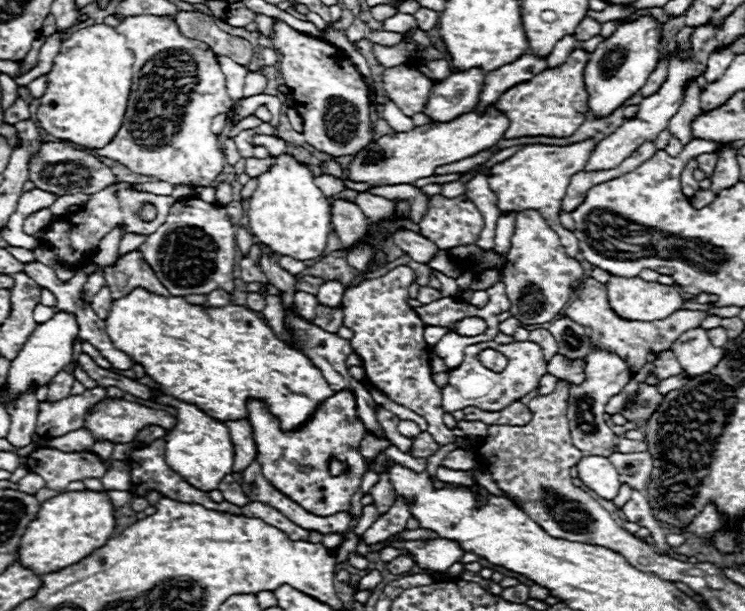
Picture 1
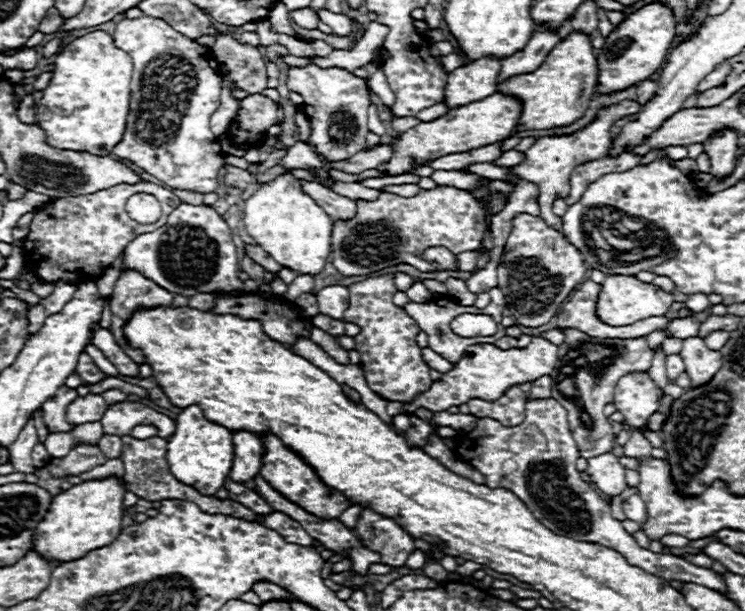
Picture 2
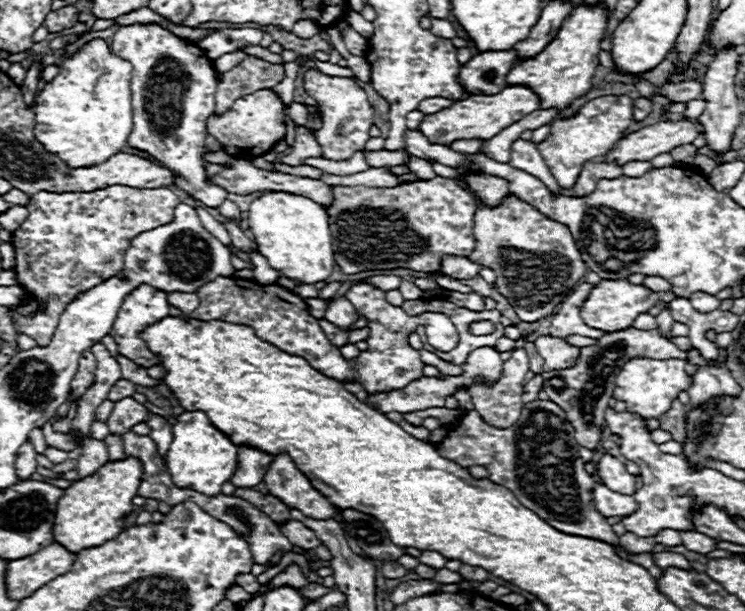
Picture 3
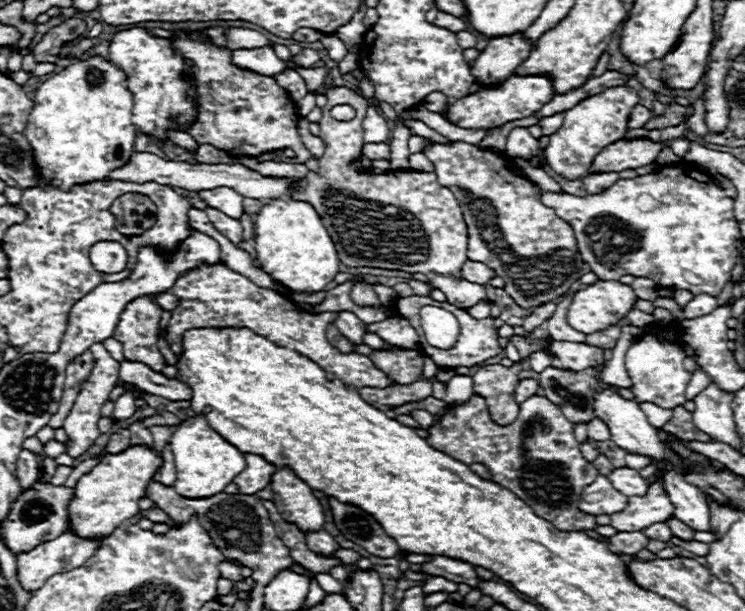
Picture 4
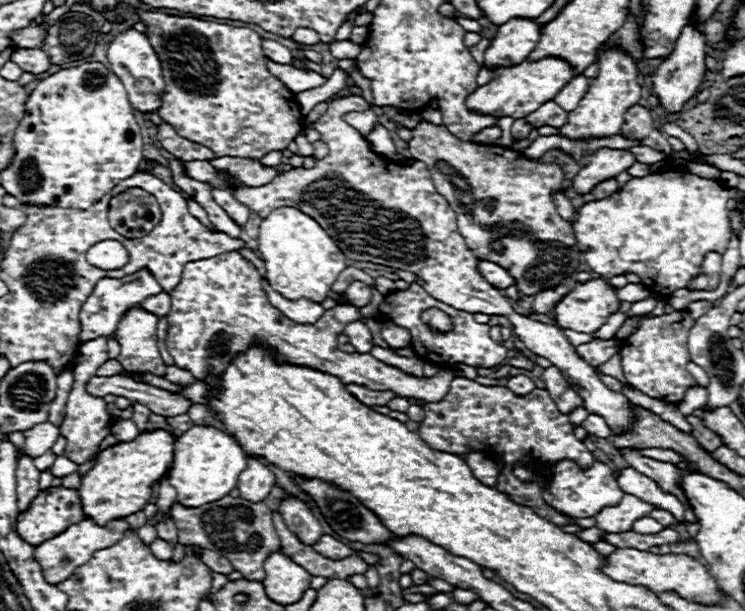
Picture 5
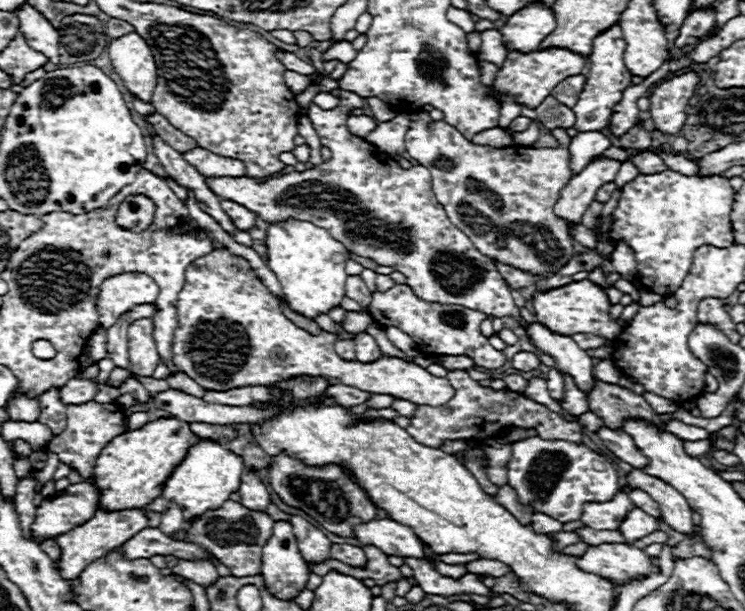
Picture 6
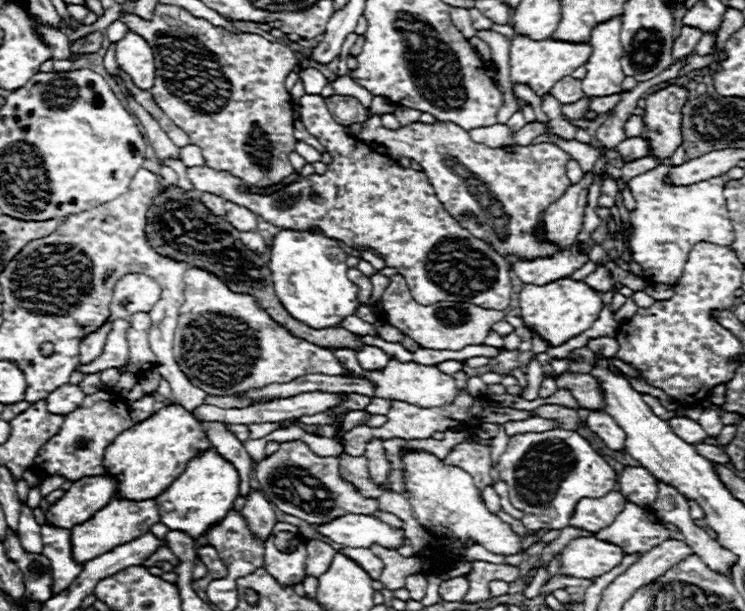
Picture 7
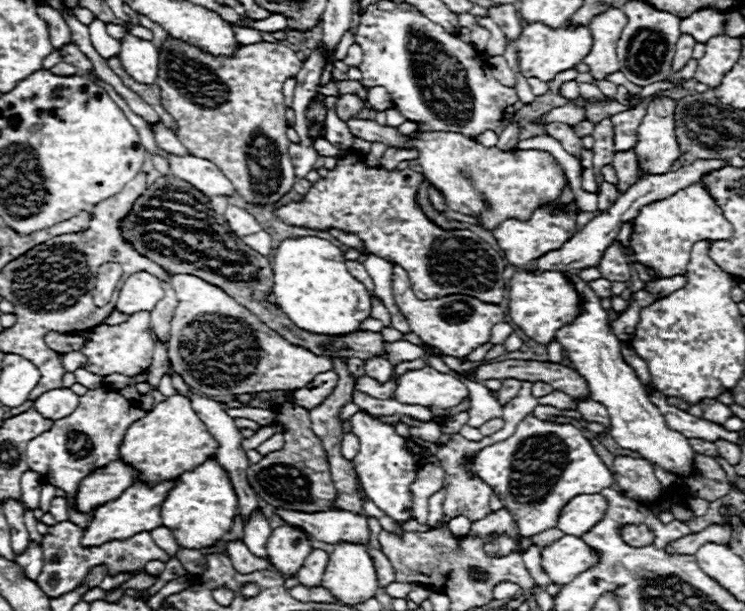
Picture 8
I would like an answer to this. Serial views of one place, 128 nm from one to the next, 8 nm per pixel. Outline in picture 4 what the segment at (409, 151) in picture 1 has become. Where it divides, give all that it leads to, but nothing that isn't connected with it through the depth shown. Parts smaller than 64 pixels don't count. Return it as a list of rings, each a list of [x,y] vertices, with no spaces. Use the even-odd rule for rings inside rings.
[[[510,76],[504,84],[494,86],[494,88],[482,88],[480,92],[474,92],[458,102],[454,102],[448,108],[446,120],[454,126],[460,128],[472,128],[472,130],[480,130],[480,128],[496,128],[502,126],[506,122],[512,120],[520,120],[520,118],[528,118],[534,112],[538,112],[544,104],[548,104],[554,98],[552,86],[548,78],[542,76],[534,76],[534,78],[522,78],[522,76]]]

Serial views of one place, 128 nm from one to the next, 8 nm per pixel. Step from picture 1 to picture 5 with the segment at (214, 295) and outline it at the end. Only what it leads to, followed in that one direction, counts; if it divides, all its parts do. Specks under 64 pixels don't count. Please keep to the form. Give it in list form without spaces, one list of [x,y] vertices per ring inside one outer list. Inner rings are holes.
[[[166,292],[162,294],[156,294],[154,298],[146,298],[146,302],[140,302],[138,306],[142,306],[142,310],[146,308],[148,312],[154,312],[158,316],[166,316],[170,312],[170,296]]]

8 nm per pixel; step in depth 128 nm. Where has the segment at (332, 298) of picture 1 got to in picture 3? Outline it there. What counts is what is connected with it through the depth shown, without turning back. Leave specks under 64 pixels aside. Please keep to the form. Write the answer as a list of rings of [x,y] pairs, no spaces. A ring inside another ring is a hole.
[[[346,296],[334,300],[328,304],[326,312],[324,312],[324,318],[336,326],[342,326],[342,328],[348,328],[350,330],[350,324],[354,324],[358,320],[358,314],[354,310],[354,306],[348,302]]]

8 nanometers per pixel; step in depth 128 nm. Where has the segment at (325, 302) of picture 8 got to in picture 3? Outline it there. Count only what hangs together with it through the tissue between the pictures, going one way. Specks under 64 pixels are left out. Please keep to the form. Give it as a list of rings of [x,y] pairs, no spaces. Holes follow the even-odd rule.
[[[264,192],[250,204],[246,220],[260,254],[274,270],[280,270],[282,276],[304,284],[316,284],[332,274],[334,250],[324,206],[288,192]]]

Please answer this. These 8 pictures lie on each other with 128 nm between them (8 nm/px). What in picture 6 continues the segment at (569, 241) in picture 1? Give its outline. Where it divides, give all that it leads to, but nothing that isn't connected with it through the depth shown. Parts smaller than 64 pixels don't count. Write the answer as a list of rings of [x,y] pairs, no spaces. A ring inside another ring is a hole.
[[[612,26],[610,32],[594,38],[594,50],[590,54],[590,74],[586,78],[584,90],[580,92],[578,104],[572,108],[576,114],[576,122],[572,126],[574,130],[592,132],[592,130],[604,130],[610,126],[612,108],[622,100],[624,90],[632,86],[632,74],[624,66],[624,52],[626,52],[626,42],[620,26]]]

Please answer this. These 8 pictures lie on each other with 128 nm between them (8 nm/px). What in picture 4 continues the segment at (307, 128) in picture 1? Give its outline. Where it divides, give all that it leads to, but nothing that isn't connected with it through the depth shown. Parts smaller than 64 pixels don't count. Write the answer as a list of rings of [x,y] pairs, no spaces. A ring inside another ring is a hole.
[[[346,86],[330,88],[324,96],[328,102],[322,108],[320,138],[326,144],[326,152],[320,158],[320,172],[310,172],[304,186],[294,190],[290,196],[310,202],[314,210],[322,214],[322,222],[326,222],[326,230],[330,230],[340,262],[344,266],[426,274],[430,278],[428,286],[444,290],[448,302],[458,308],[470,308],[480,300],[488,300],[480,284],[460,278],[462,262],[468,260],[468,226],[456,196],[448,188],[440,186],[436,174],[430,172],[394,170],[370,176],[366,170],[350,168],[348,164],[360,156],[364,146],[362,120],[366,118],[368,102]],[[338,104],[352,106],[356,116],[346,122],[334,120],[330,110]]]

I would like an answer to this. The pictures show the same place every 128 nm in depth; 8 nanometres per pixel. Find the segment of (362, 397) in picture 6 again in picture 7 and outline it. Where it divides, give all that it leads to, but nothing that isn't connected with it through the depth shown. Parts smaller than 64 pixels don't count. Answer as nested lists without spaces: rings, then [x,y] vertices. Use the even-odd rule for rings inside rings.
[[[304,392],[304,394],[292,396],[292,398],[280,398],[280,400],[254,404],[254,406],[246,406],[246,408],[220,408],[220,406],[212,406],[212,404],[202,404],[192,410],[192,416],[198,418],[200,422],[224,422],[224,424],[246,424],[246,426],[258,424],[258,422],[282,422],[282,420],[292,420],[292,418],[324,412],[324,410],[340,404],[342,398],[346,398],[344,392]]]

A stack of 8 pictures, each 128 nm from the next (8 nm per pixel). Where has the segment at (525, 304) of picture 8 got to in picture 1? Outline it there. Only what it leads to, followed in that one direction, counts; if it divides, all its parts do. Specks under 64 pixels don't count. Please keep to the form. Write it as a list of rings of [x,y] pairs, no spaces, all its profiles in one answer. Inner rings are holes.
[[[612,276],[606,284],[610,306],[626,320],[662,320],[678,312],[684,304],[674,286],[646,282],[640,276]]]

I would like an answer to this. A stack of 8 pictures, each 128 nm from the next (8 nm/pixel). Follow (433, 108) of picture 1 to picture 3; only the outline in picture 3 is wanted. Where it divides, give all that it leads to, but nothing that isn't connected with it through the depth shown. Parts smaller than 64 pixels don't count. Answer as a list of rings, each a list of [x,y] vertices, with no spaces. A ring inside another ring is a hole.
[[[514,50],[480,52],[462,64],[458,84],[468,94],[494,94],[506,86],[506,74],[514,68]]]

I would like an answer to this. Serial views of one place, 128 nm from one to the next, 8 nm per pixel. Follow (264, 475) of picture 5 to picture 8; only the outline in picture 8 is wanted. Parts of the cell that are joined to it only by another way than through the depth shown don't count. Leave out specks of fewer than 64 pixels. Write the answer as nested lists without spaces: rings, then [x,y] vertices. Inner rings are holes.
[[[258,508],[250,516],[250,520],[246,522],[246,526],[244,526],[244,542],[246,542],[248,550],[252,554],[258,554],[260,558],[268,558],[268,554],[266,554],[266,542],[270,538],[270,532],[272,532],[270,522],[262,514],[262,510]]]

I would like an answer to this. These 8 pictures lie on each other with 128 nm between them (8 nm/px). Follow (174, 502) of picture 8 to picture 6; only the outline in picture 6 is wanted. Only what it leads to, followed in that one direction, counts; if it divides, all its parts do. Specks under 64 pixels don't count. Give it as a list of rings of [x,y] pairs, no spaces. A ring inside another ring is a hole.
[[[200,440],[188,448],[186,458],[176,466],[176,470],[170,474],[170,478],[162,486],[162,495],[148,504],[145,510],[164,512],[166,504],[174,500],[178,506],[182,506],[184,520],[190,522],[190,518],[196,518],[206,510],[220,508],[230,498],[232,492],[238,492],[242,472],[244,472],[244,460],[238,454],[224,448],[216,440]]]

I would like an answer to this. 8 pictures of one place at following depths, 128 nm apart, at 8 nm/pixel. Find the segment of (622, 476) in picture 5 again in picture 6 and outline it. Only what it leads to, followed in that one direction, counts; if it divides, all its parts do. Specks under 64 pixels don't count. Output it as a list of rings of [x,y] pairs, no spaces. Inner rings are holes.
[[[634,468],[626,474],[626,486],[648,492],[658,502],[662,510],[662,520],[676,532],[682,532],[682,534],[696,532],[696,526],[692,524],[692,510],[686,498],[680,492],[676,492],[672,486],[662,482],[660,478],[648,476],[646,472]]]

